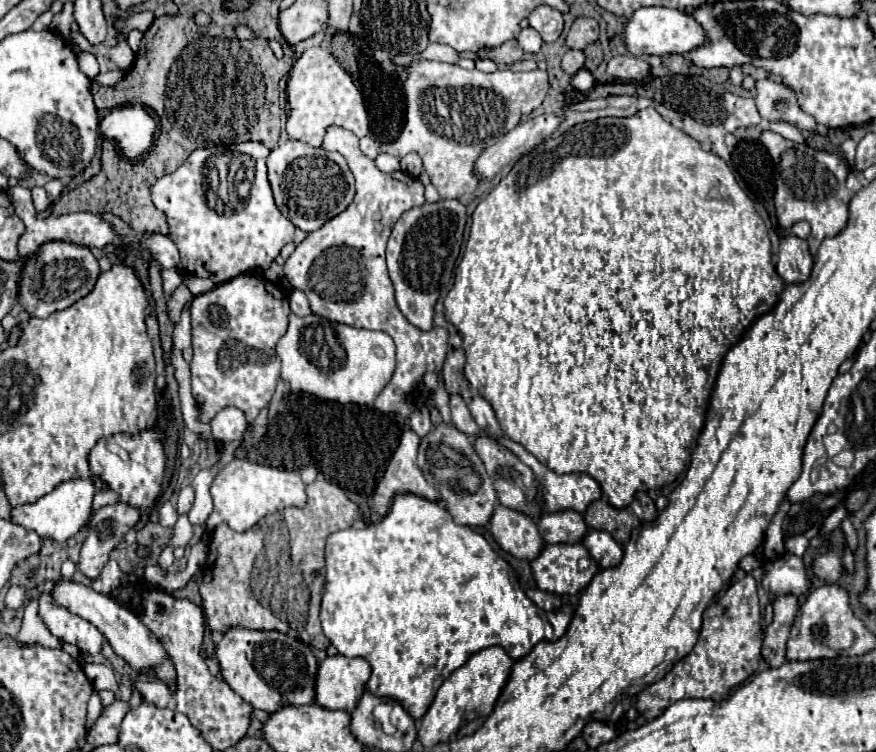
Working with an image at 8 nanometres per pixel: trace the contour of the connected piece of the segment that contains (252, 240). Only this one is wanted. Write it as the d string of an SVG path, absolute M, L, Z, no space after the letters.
M244 142L238 144L238 152L248 154L256 162L250 196L240 214L218 214L208 207L203 169L206 160L214 154L212 147L194 150L176 172L164 174L152 186L152 202L166 214L168 236L180 250L178 268L184 270L182 274L210 278L214 284L222 284L244 272L268 268L280 254L282 246L294 238L296 226L276 208L270 182L266 178L266 158L270 150L260 142Z

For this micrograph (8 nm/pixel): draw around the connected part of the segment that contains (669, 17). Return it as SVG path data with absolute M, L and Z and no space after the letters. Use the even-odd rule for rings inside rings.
M648 6L640 8L632 14L632 18L626 22L624 30L624 44L630 54L642 56L642 54L686 54L688 50L694 50L704 42L704 30L700 30L700 24L688 16L682 10L662 8L662 6Z

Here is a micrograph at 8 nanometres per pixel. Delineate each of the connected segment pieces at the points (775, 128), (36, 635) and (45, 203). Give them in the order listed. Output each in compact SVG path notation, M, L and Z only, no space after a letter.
M772 122L769 129L773 132L780 133L780 135L788 140L792 140L797 143L804 143L806 141L798 128L786 122Z
M32 600L32 604L24 608L24 622L18 632L18 640L20 642L40 642L42 646L48 646L48 648L62 648L62 640L52 636L46 624L42 622L42 618L38 616L36 600Z
M43 187L32 188L31 196L36 212L42 212L50 206L50 200L46 196Z

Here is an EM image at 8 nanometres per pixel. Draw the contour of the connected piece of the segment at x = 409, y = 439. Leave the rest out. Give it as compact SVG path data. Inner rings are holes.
M406 426L400 436L400 444L394 450L394 454L386 466L386 472L384 472L382 480L378 482L376 492L372 496L374 510L378 512L378 516L386 516L390 502L396 494L412 492L412 494L418 494L428 500L440 498L438 490L426 482L424 474L416 466L418 444L420 444L420 438L410 430L410 426Z

